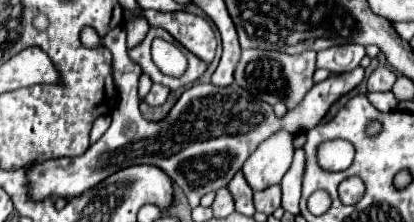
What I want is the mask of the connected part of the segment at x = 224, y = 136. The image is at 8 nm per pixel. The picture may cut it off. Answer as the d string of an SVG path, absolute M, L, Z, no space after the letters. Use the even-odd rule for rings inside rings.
M121 25L109 31L103 43L113 53L113 79L119 87L119 105L111 113L113 123L105 131L105 135L95 145L91 145L87 153L83 153L81 157L61 157L31 165L27 171L27 187L31 201L43 201L49 197L63 197L69 201L85 193L87 187L101 183L105 177L111 175L109 171L115 173L123 167L137 163L157 165L175 183L179 183L189 201L199 201L205 193L227 187L227 183L243 167L253 149L269 135L273 135L277 129L287 129L293 135L313 129L327 113L327 109L343 93L355 89L365 77L365 69L357 67L349 73L341 73L337 77L329 77L321 83L315 83L313 89L301 101L301 105L293 111L287 111L283 119L275 117L271 105L263 103L261 99L255 99L245 89L239 89L239 85L215 87L211 83L197 83L183 91L183 95L173 105L165 121L151 123L145 121L139 113L137 81L143 71L141 65L135 65L135 61L129 59L129 55L125 53L125 27ZM87 171L95 171L95 181L91 185L87 183Z

